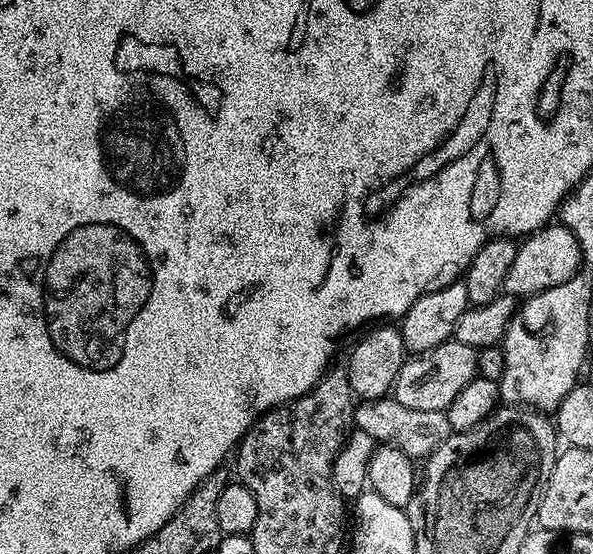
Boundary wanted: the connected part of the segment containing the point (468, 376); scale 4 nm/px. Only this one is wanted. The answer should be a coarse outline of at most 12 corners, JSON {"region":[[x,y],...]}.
{"region":[[469,344],[408,357],[393,397],[446,411],[479,373]]}

